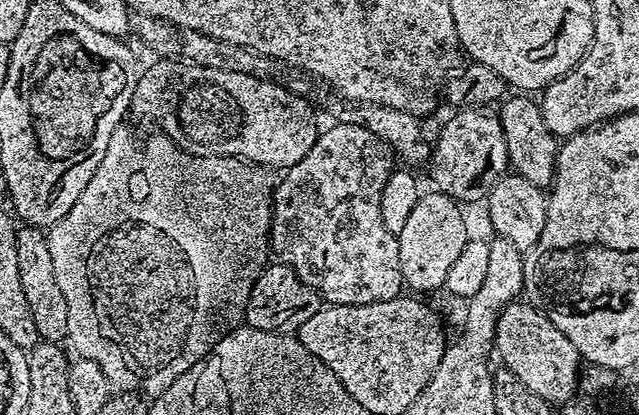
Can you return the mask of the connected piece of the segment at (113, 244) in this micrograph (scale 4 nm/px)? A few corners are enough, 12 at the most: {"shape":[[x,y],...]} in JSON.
{"shape":[[113,136],[50,228],[74,354],[158,397],[244,318],[272,184]]}

